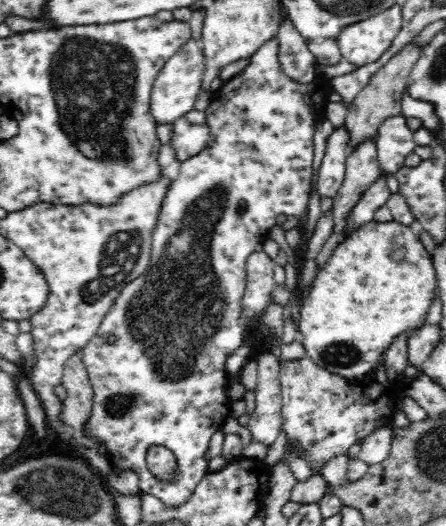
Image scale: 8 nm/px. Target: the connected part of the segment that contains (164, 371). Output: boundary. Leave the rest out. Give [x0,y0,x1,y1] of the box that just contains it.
[81,38,335,509]

